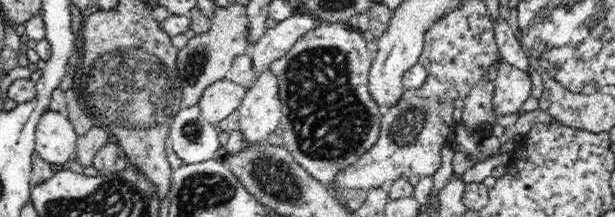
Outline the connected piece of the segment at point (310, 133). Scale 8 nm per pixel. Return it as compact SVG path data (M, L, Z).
M327 23L306 32L282 58L268 66L267 70L276 77L279 86L281 137L286 150L324 187L331 186L336 172L354 164L378 140L383 111L373 103L368 88L368 73L374 59L375 54L368 50L368 40L361 31L344 23Z

